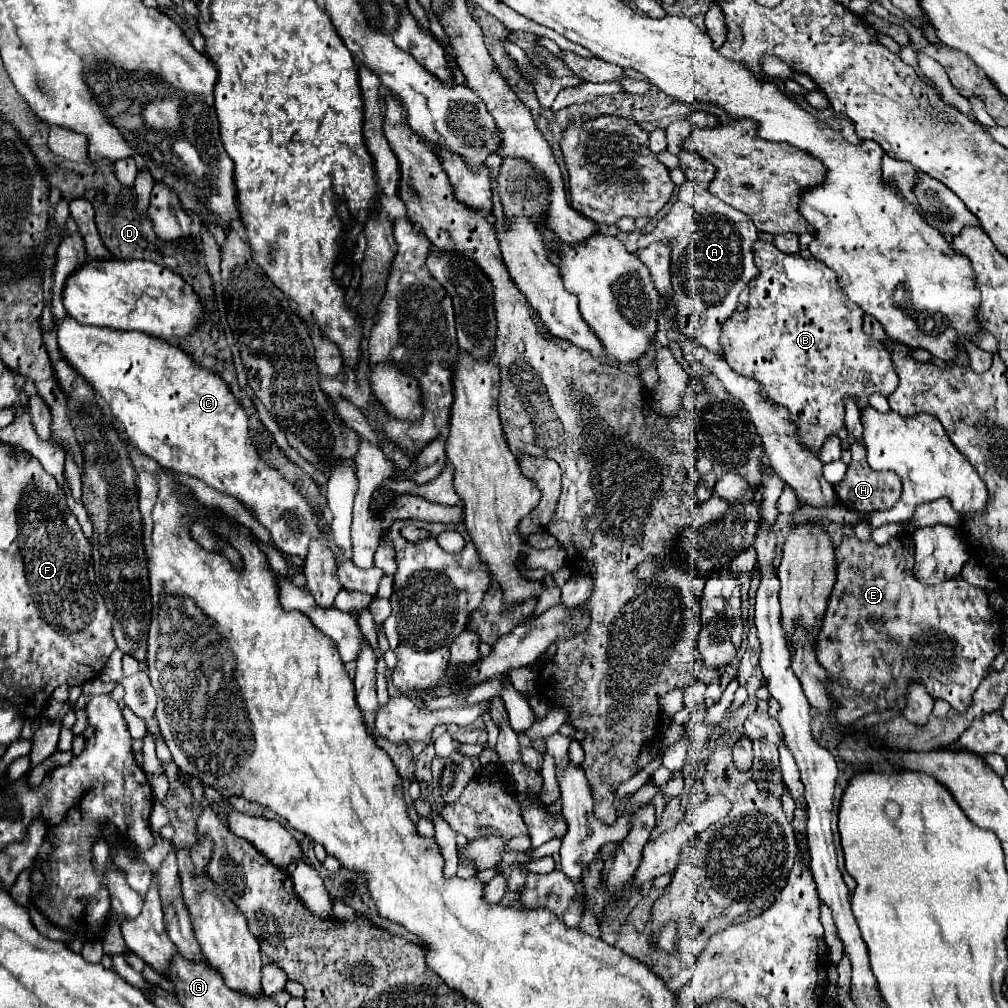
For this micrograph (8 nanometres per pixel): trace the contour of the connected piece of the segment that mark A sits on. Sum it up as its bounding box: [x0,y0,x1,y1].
[638,165,760,355]

